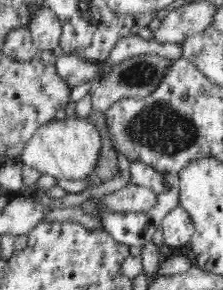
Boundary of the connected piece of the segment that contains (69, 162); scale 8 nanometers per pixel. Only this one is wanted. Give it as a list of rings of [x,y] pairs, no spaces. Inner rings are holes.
[[[66,117],[62,121],[51,121],[40,127],[21,152],[20,160],[54,178],[84,180],[94,175],[102,158],[102,136],[84,118]]]

